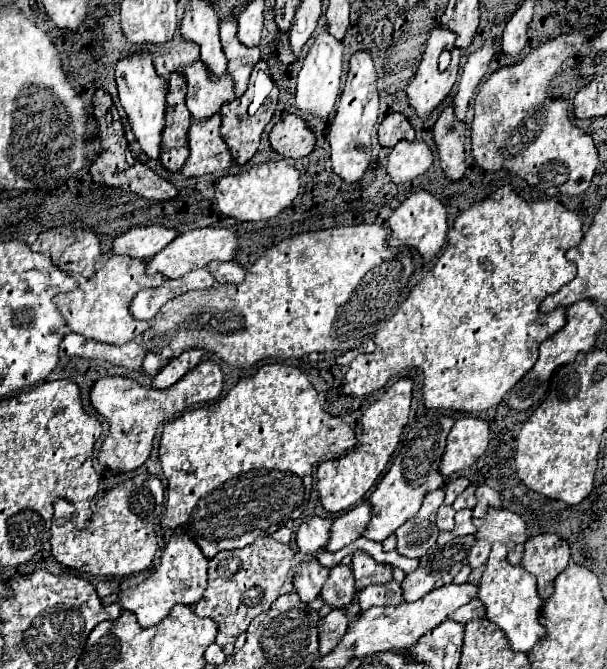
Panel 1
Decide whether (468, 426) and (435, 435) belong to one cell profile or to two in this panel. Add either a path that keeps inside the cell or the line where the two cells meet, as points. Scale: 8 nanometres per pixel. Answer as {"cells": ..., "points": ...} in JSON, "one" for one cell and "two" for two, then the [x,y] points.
{"cells":"two","points":[[446,477],[440,472],[439,467],[444,450],[446,449],[448,434],[452,430],[455,421]]}

